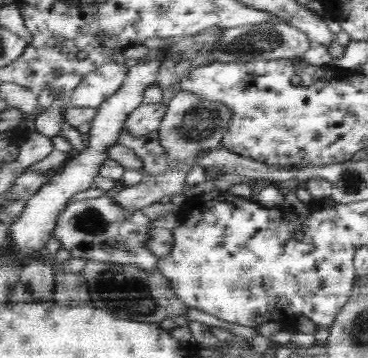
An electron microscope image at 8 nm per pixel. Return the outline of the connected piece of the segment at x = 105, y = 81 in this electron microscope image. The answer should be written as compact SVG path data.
M114 61L104 63L104 65L97 67L96 71L91 71L85 75L84 81L80 82L80 85L73 90L71 94L72 107L97 107L111 95L114 95L124 83L129 67L126 64L118 64Z

